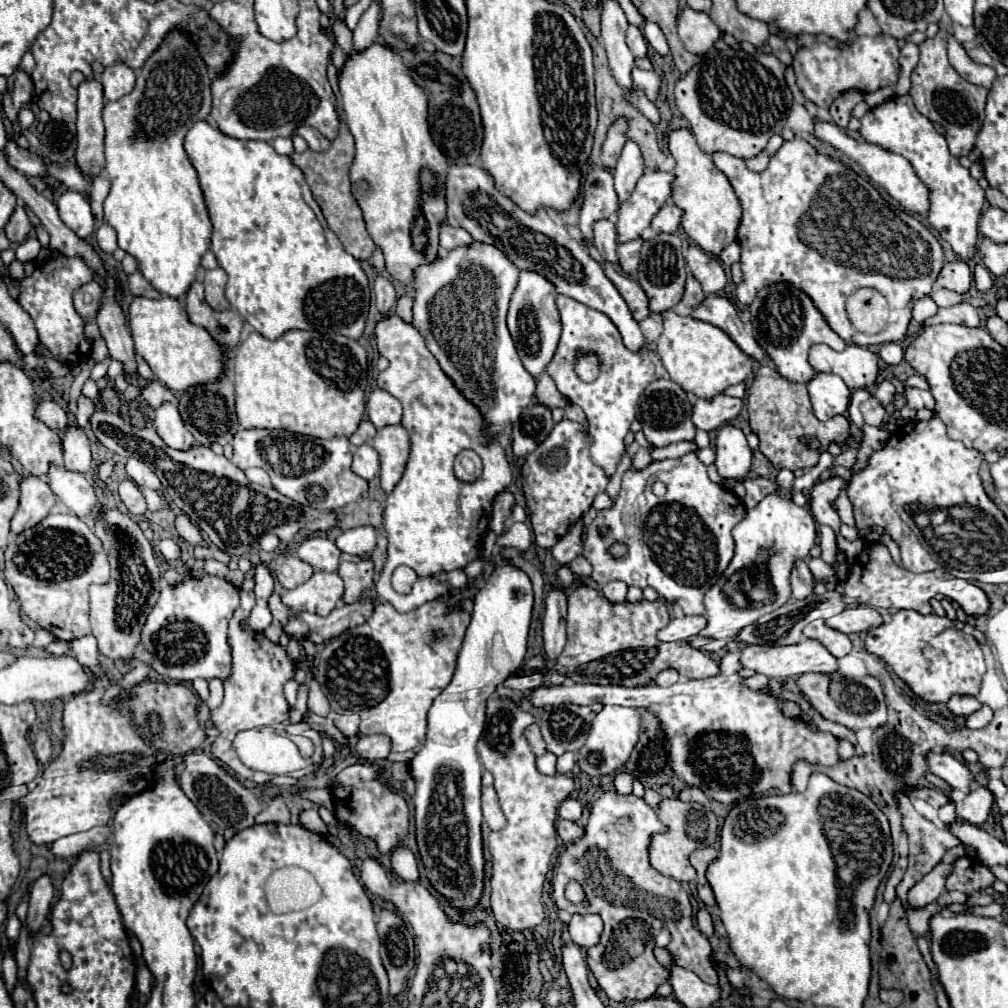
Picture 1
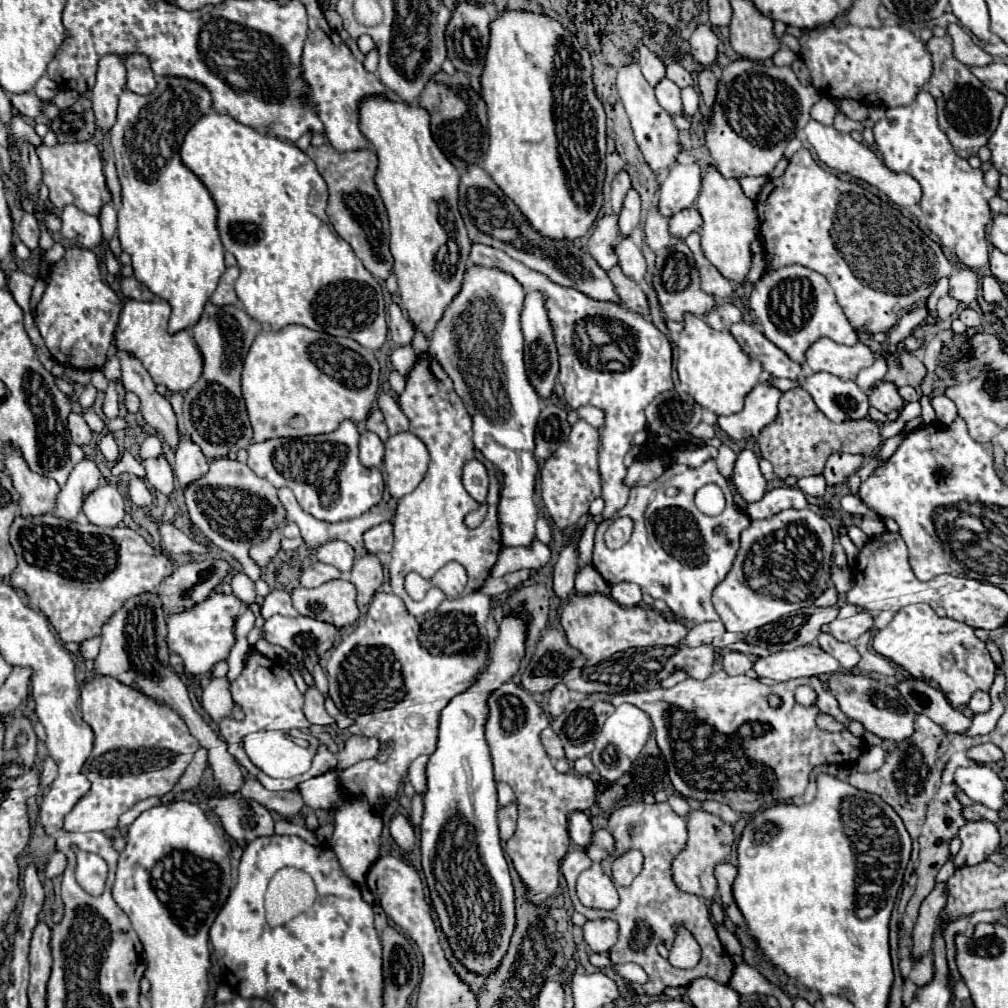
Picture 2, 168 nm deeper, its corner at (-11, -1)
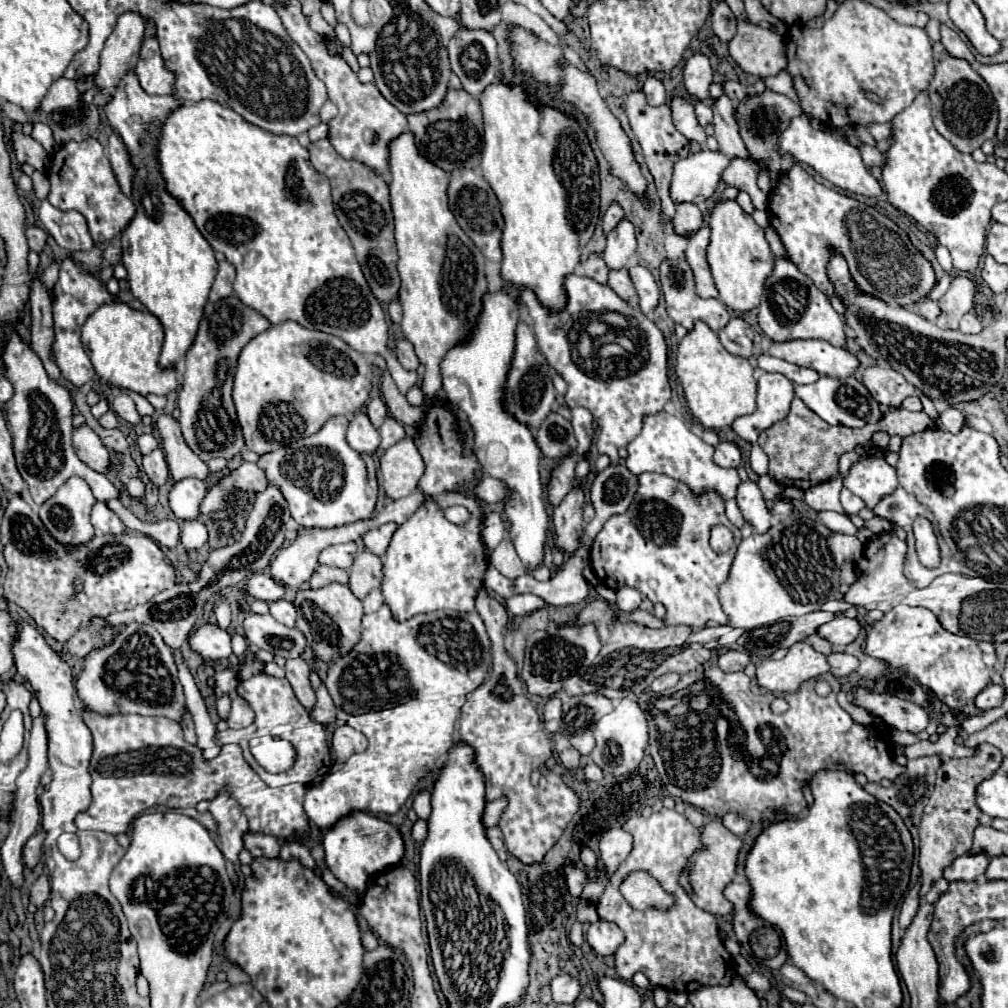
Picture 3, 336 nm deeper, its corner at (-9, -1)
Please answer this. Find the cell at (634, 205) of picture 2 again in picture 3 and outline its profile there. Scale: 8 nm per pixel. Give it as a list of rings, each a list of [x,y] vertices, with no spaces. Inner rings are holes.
[[[622,219],[622,223],[608,233],[606,237],[606,251],[604,251],[604,263],[610,271],[614,269],[622,269],[628,261],[630,255],[634,255],[636,251],[636,235],[634,235],[634,225],[626,219]]]

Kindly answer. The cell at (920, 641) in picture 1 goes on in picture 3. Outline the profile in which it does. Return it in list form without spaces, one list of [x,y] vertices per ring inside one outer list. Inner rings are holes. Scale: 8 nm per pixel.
[[[898,605],[884,613],[868,633],[864,651],[870,657],[886,661],[888,665],[916,677],[922,687],[930,689],[950,709],[964,707],[990,683],[990,671],[982,661],[978,643],[974,643],[974,639],[948,633],[938,623],[936,615],[924,607]]]

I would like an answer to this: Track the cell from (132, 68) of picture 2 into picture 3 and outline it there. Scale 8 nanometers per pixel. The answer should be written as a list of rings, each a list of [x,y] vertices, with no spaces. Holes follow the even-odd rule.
[[[146,37],[142,43],[142,55],[136,65],[136,75],[140,85],[150,95],[174,95],[174,73],[166,69],[160,55],[160,45],[156,37]]]

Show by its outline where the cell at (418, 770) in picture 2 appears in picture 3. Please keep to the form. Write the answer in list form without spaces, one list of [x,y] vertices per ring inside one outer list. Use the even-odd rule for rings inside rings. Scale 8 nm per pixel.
[[[422,791],[414,797],[414,811],[420,819],[428,821],[428,817],[430,817],[430,795],[426,791]]]

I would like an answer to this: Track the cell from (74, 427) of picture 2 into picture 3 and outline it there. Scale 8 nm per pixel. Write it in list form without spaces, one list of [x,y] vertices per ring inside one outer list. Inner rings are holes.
[[[82,425],[78,429],[74,429],[74,437],[72,437],[76,455],[94,471],[108,475],[112,471],[112,457],[110,451],[104,447],[104,443],[100,441],[100,437],[88,427]]]

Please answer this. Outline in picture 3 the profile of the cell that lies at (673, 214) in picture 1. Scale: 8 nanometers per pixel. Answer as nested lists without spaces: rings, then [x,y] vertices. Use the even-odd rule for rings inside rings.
[[[680,203],[676,209],[676,215],[672,219],[674,231],[684,237],[696,233],[702,227],[702,223],[704,223],[704,217],[694,203]]]

